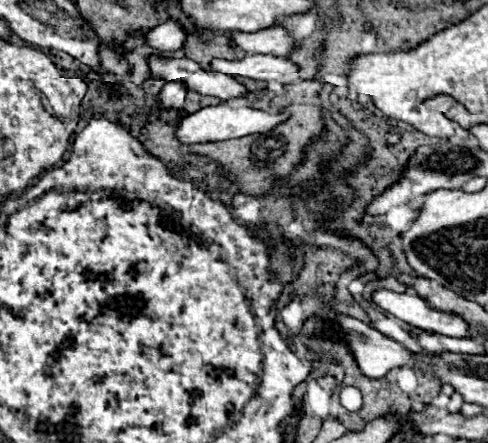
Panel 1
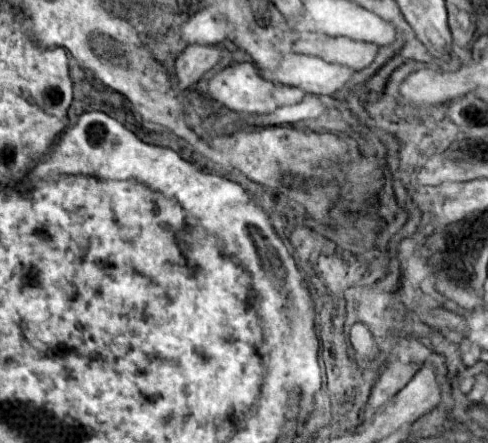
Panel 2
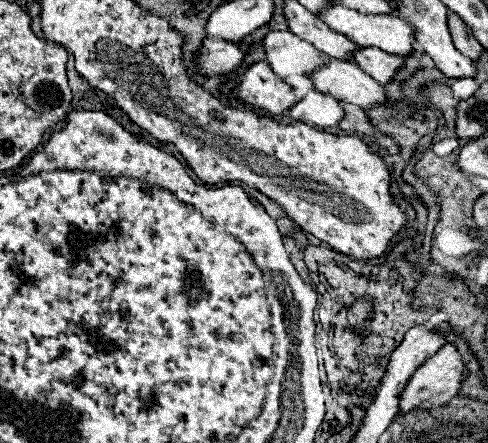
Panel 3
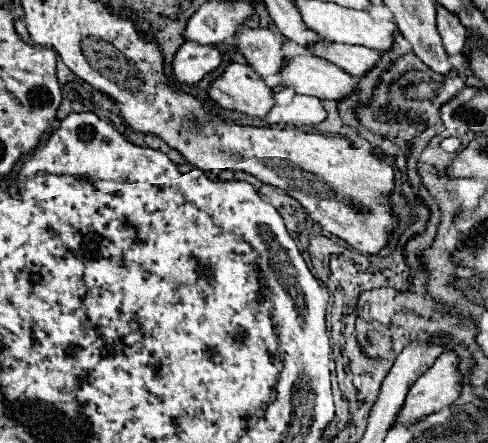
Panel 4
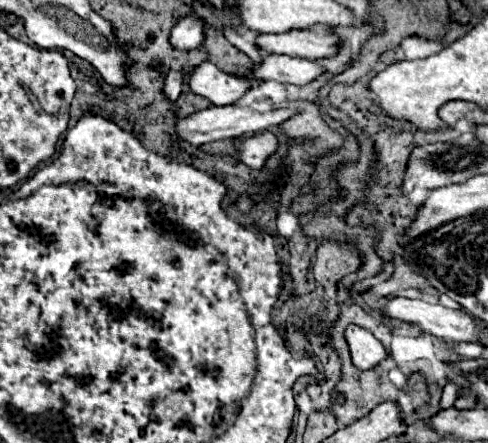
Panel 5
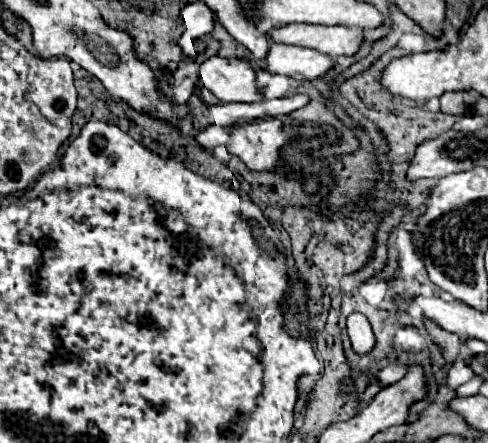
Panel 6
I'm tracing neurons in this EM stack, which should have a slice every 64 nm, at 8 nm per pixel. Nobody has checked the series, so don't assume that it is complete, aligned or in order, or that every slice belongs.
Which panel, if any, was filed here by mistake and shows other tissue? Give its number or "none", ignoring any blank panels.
none

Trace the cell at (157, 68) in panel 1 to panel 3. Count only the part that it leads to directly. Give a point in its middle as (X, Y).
(260, 88)

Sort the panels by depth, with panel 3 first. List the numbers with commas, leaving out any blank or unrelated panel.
3, 4, 2, 6, 5, 1

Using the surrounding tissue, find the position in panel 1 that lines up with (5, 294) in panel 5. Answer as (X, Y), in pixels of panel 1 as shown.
(15, 295)

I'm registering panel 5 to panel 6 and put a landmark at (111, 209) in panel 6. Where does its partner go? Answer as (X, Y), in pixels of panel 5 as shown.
(108, 200)

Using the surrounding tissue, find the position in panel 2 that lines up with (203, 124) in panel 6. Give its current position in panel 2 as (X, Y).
(200, 115)

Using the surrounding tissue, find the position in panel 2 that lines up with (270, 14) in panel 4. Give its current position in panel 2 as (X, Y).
(280, 13)

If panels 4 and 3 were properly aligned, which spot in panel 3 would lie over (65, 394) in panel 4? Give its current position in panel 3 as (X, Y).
(55, 395)

